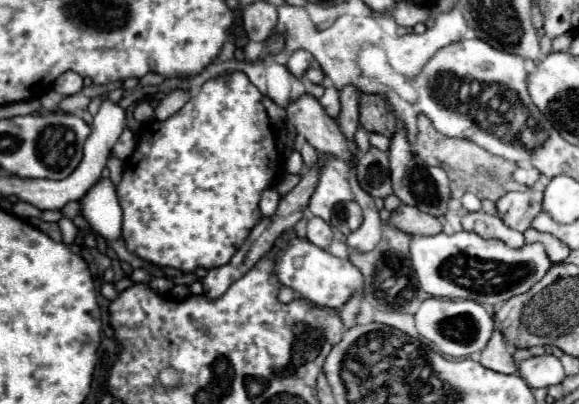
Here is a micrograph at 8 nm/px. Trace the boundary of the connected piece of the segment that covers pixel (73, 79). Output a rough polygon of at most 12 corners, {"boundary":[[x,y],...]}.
{"boundary":[[64,72],[54,82],[54,90],[72,96],[82,90],[82,76]]}

